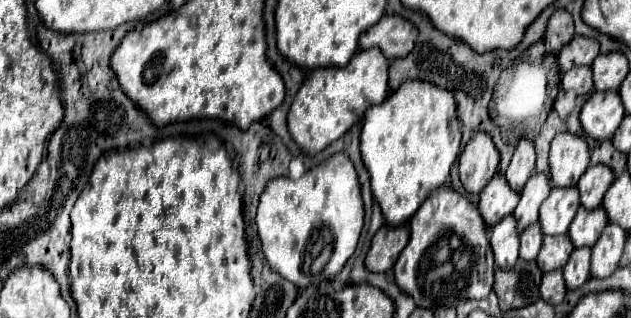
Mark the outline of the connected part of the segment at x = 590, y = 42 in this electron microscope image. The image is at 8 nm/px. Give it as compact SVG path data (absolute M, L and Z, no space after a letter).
M574 35L572 41L566 47L562 47L562 51L558 53L560 73L566 73L574 65L592 65L592 61L598 57L598 53L600 53L600 49L598 49L596 39Z

